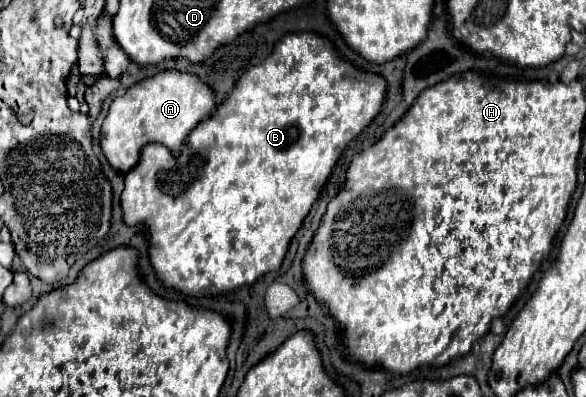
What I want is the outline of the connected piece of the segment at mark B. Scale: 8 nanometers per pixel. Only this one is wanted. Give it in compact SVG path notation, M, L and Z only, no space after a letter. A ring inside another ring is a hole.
M292 33L292 35L284 35L276 43L276 47L268 59L264 59L260 65L254 65L244 75L240 75L232 93L226 97L226 101L208 119L200 121L200 125L196 125L196 129L190 133L190 137L182 145L182 151L176 157L176 161L174 161L174 155L164 145L146 145L142 151L140 163L124 175L124 191L120 197L120 207L122 207L122 221L128 227L142 225L144 233L148 235L150 263L152 263L154 273L160 279L162 287L174 289L178 293L192 295L192 297L210 297L210 295L230 293L238 287L250 287L264 273L276 271L282 265L282 259L288 251L288 245L290 245L294 233L300 229L300 225L302 225L304 217L308 215L312 203L316 201L322 185L326 183L332 167L336 165L342 149L358 133L362 133L366 129L366 125L380 113L384 95L386 95L386 81L380 75L358 71L350 63L342 61L328 39L324 39L316 33Z

